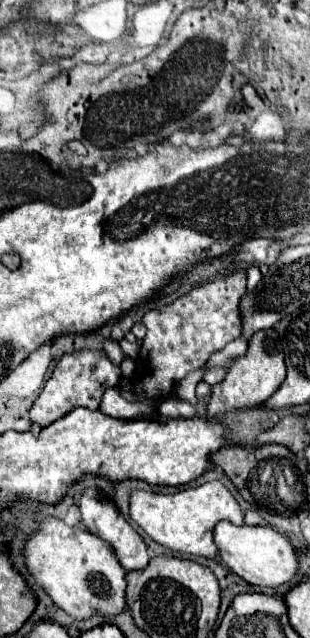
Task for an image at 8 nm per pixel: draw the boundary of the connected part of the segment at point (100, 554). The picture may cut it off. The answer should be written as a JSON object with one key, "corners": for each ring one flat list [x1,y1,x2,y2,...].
{"corners":[[45,518,39,530,33,532,25,546,25,564,37,584,53,598,53,602,75,620,91,618,93,614,121,614,125,610,125,576,113,548,95,538,95,534,71,528,59,518]]}

